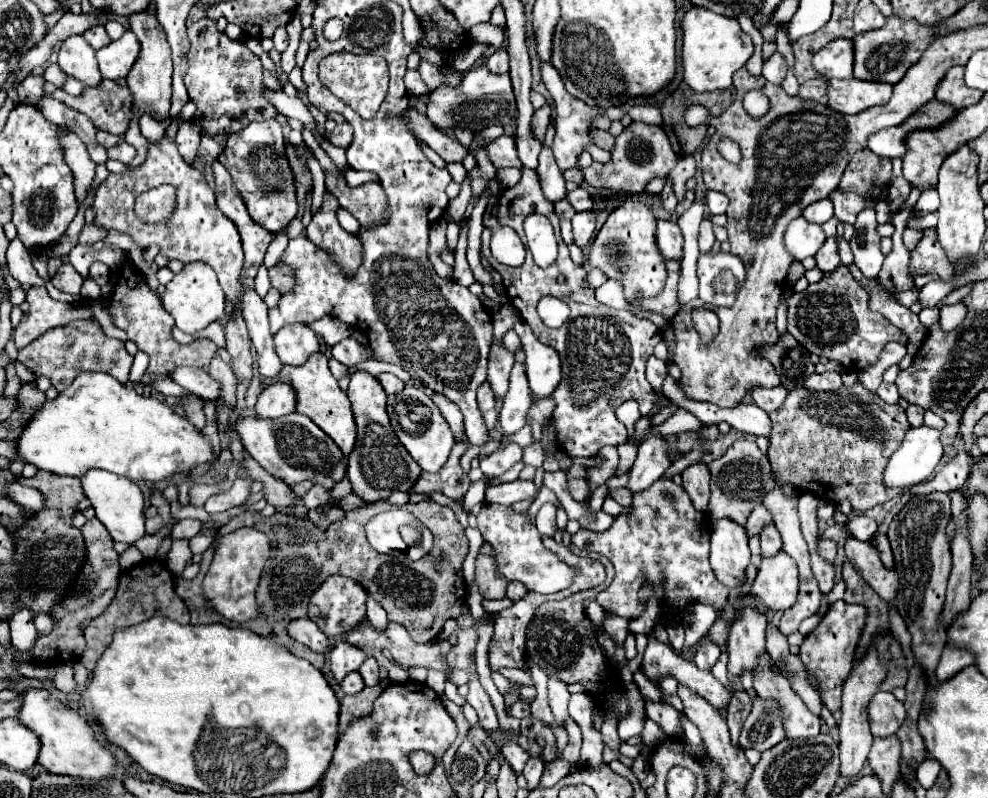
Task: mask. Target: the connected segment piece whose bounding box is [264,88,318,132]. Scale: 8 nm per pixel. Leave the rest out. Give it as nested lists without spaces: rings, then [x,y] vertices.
[[[264,88],[264,96],[270,104],[274,104],[274,108],[278,110],[278,114],[288,116],[288,118],[296,118],[300,120],[308,130],[316,132],[316,120],[312,118],[310,110],[302,104],[300,98],[290,98],[284,94],[284,90],[272,90],[272,88]]]

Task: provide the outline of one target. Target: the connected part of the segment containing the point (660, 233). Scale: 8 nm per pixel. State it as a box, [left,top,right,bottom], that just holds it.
[656,220,684,260]

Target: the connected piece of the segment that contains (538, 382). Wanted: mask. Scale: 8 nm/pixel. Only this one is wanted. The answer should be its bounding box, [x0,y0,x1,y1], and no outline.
[514,320,562,398]

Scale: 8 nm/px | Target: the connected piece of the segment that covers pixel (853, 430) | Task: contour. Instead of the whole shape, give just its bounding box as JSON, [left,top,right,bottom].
[768,382,972,512]

